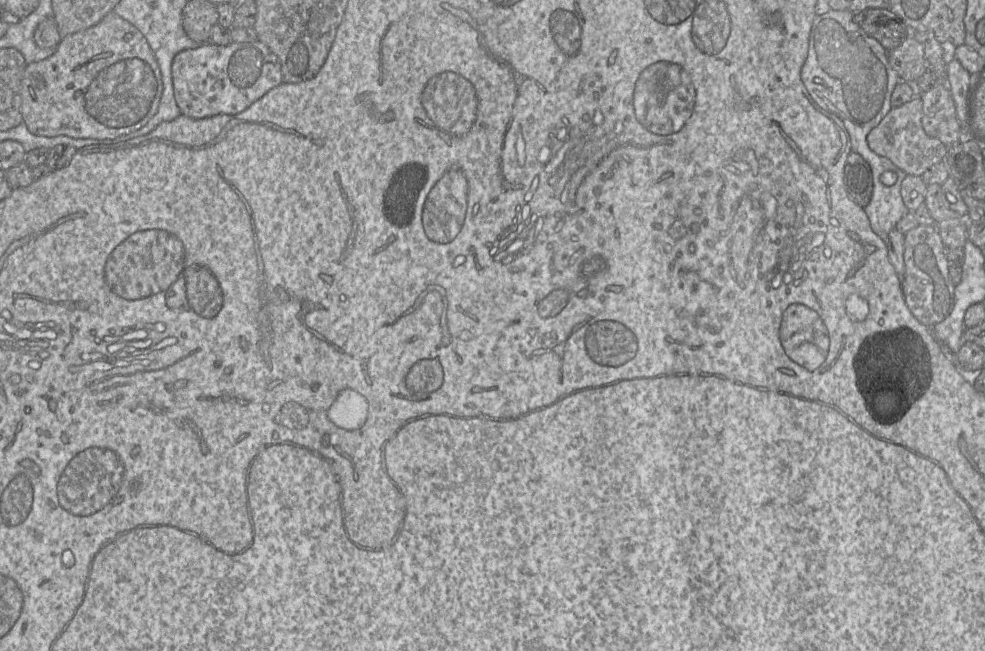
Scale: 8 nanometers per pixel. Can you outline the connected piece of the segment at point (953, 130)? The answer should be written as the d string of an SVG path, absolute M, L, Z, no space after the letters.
M938 82L928 91L922 92L920 98L925 133L945 146L957 142L962 137L962 127L946 82Z

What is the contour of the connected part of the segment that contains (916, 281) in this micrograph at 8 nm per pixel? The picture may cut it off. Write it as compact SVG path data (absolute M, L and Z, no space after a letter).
M936 224L917 225L904 234L904 274L902 289L912 315L926 327L942 322L952 311L955 285L948 274L949 262L944 255Z

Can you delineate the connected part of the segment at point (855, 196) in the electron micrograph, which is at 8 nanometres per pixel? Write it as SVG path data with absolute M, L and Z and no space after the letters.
M851 151L844 165L844 184L849 197L860 207L871 198L873 177L869 164L856 152Z

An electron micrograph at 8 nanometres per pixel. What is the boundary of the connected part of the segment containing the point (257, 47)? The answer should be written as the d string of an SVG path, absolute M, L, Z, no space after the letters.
M261 41L231 42L219 46L210 42L198 44L175 55L172 62L174 97L181 114L201 119L218 114L238 114L260 99L270 89L283 83L278 57Z

